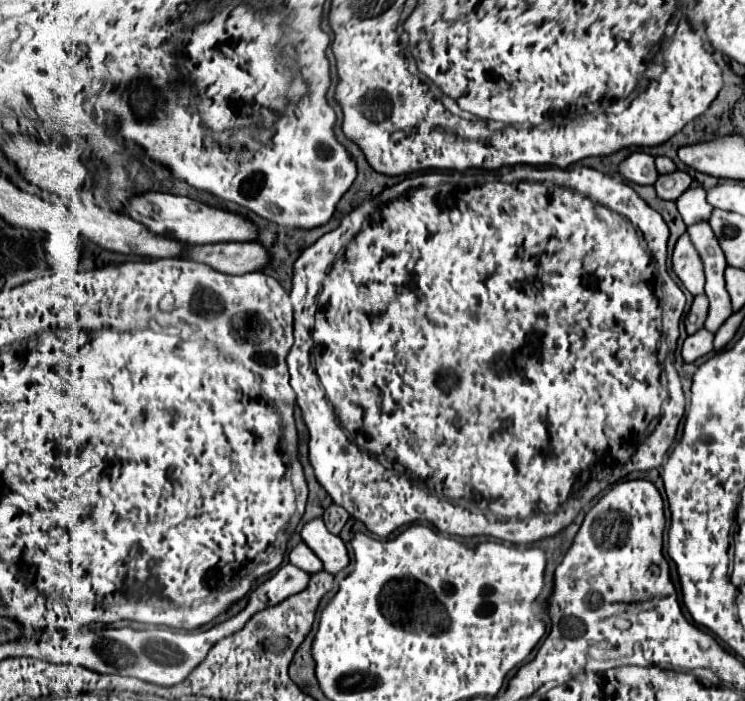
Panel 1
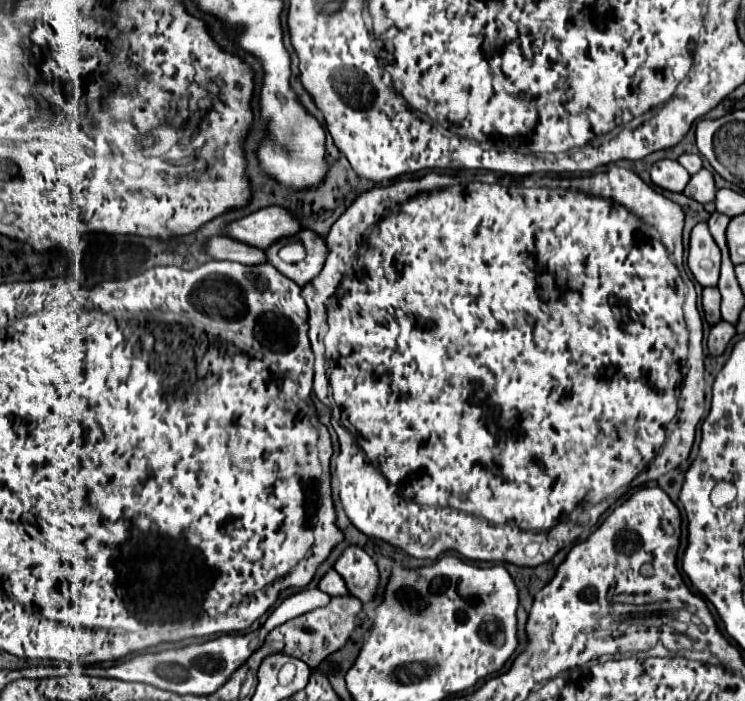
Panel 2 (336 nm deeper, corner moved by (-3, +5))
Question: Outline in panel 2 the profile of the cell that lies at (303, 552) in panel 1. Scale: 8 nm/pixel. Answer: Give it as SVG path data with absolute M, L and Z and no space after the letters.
M333 568L327 570L327 574L319 580L319 590L323 590L329 596L343 596L343 594L347 594L347 586L345 586L343 578Z

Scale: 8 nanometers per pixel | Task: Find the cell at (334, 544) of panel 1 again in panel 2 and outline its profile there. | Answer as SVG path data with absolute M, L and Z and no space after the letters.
M347 546L335 562L335 570L343 576L349 592L361 602L369 602L379 584L379 570L361 546Z

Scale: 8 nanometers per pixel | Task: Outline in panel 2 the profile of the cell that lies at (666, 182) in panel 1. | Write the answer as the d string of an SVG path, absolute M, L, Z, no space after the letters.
M699 170L697 174L691 176L689 184L685 186L683 194L697 200L697 202L713 202L715 198L715 182L711 178L713 174L709 170Z

